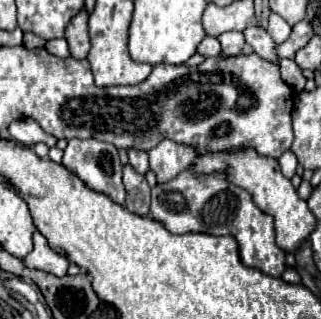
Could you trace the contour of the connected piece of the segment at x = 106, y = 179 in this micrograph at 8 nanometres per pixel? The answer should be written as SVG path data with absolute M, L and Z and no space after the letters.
M71 139L63 163L69 171L75 171L87 187L107 193L117 203L125 201L121 161L115 145L97 139Z

